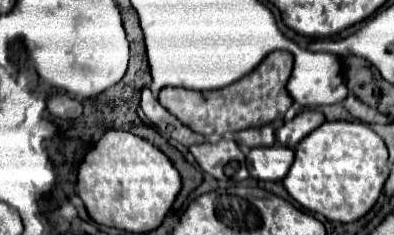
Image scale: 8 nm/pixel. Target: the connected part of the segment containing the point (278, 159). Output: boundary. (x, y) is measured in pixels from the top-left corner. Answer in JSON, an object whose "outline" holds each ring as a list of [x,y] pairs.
{"outline":[[[282,145],[254,147],[248,153],[248,171],[254,179],[280,181],[286,177],[290,165],[294,163],[294,151]]]}

